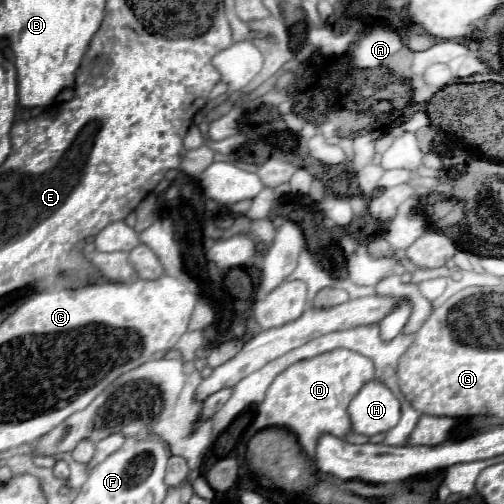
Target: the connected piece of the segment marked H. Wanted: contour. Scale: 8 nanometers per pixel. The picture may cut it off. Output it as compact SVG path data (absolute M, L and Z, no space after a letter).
M370 381L350 401L348 415L354 433L372 437L386 433L400 421L400 401L384 383Z

